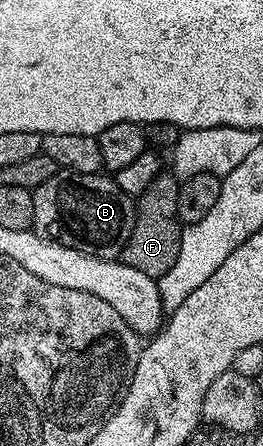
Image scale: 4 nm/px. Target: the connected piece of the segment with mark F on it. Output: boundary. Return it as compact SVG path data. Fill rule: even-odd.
M161 173L145 189L145 193L137 196L135 224L133 233L129 233L129 241L125 241L125 249L121 261L151 279L158 280L160 275L173 269L173 261L177 261L177 253L181 249L181 233L183 227L177 213L177 193L180 180L170 173Z

